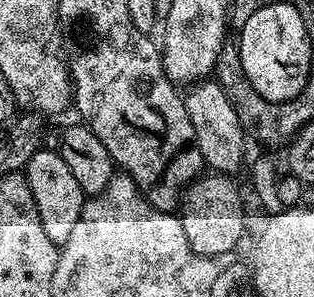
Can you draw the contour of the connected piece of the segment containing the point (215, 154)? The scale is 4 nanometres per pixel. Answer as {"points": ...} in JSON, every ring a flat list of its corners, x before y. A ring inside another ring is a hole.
{"points":[[204,78,190,85,183,96,183,105,189,114,189,122,193,122,195,145,201,150,204,165,215,174,235,174,235,171,243,164,245,133,244,128,239,124,236,111,230,105,229,98,226,97,225,90,222,89,218,80,215,78]]}

